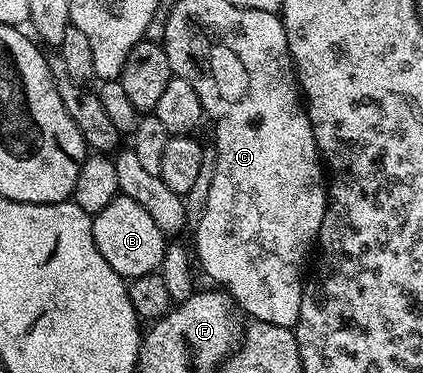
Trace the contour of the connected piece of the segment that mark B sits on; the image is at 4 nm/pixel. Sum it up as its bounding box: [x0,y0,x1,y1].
[91,194,165,281]

